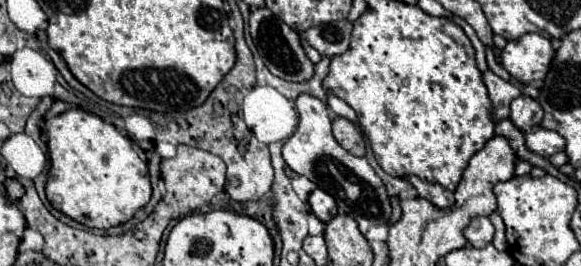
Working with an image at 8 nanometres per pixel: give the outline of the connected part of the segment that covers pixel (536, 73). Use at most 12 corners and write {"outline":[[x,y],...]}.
{"outline":[[526,33],[502,49],[502,67],[520,83],[544,79],[554,47]]}

